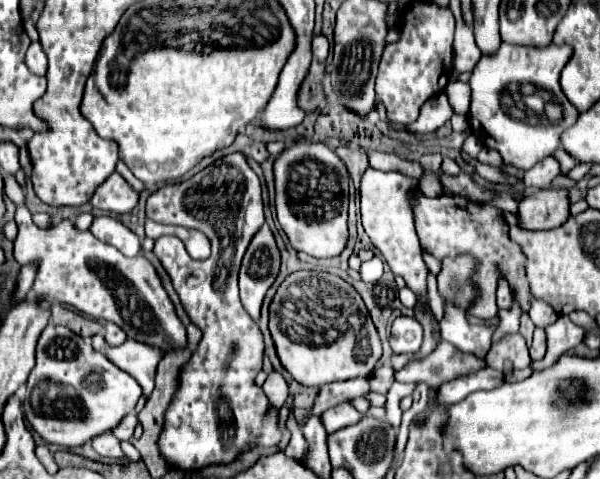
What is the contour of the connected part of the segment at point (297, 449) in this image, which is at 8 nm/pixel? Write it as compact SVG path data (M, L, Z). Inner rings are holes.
M292 416L289 417L286 423L286 428L291 432L291 439L288 446L284 450L284 453L290 458L300 460L307 446L306 440L301 429Z

